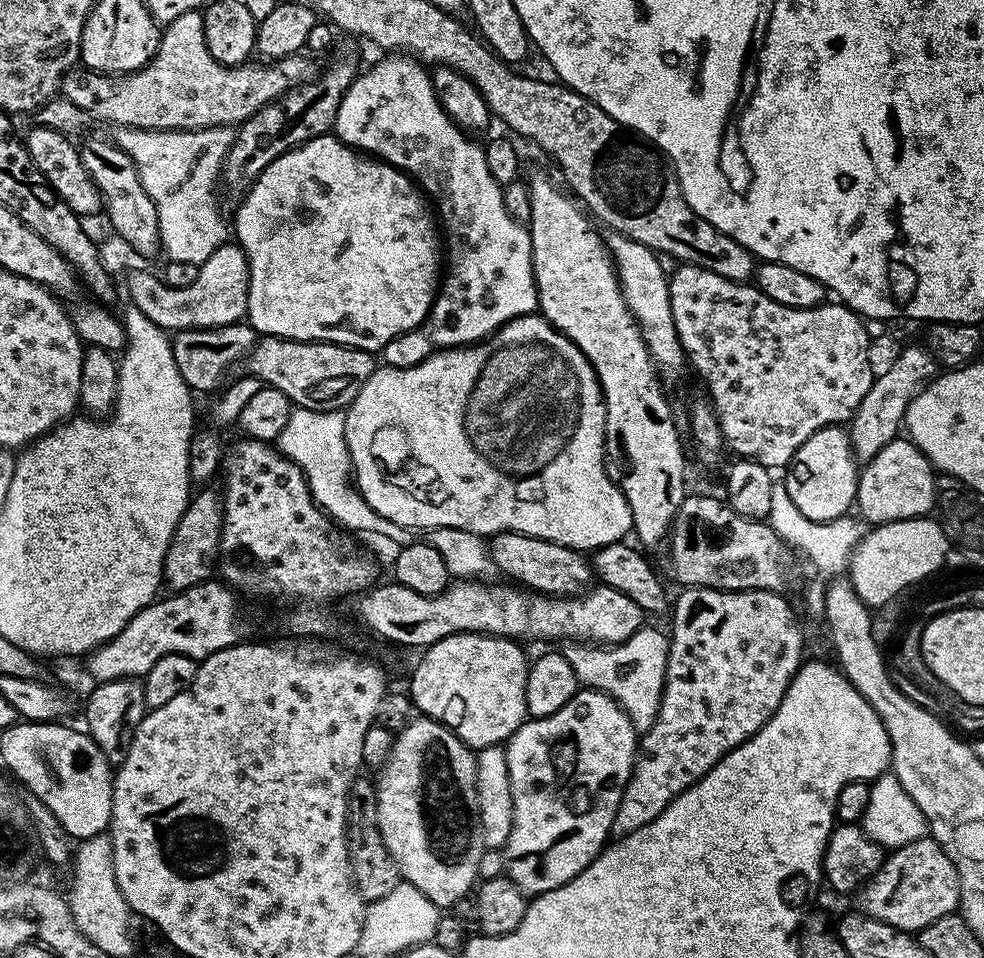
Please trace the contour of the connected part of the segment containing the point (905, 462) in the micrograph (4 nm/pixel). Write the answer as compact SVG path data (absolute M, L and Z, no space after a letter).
M911 439L890 441L872 460L863 465L856 486L859 515L869 525L894 523L899 520L919 520L933 511L938 500L938 480L932 477L934 465Z

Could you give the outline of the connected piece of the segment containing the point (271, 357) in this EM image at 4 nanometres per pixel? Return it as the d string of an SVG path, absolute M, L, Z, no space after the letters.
M280 336L257 339L246 357L248 372L260 379L261 385L282 390L297 408L312 411L344 412L366 386L366 378L376 371L375 355L345 344L327 344L325 340L284 340Z

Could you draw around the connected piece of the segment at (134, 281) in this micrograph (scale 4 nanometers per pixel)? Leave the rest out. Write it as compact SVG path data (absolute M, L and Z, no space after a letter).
M132 272L128 276L128 300L150 322L173 333L185 332L188 328L221 328L238 324L248 311L248 272L203 272L185 288L172 288L159 275L152 272Z

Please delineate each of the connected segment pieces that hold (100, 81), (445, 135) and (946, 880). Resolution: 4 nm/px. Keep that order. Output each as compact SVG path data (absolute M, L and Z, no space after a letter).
M199 11L187 12L170 21L163 29L155 58L139 72L106 76L103 72L89 72L80 66L65 74L60 81L60 92L76 108L89 112L107 126L163 130L166 132L197 132L199 128L232 128L248 120L267 104L272 104L287 94L291 88L309 84L314 78L312 64L304 54L287 56L271 62L249 62L231 68L214 62L206 50L204 22Z
M407 54L381 56L384 57L373 68L365 72L363 69L357 75L341 98L334 132L349 148L371 154L383 163L399 168L427 193L430 200L432 195L434 208L436 203L435 211L442 225L442 240L446 245L446 263L442 268L436 298L432 301L428 317L417 328L396 336L382 349L382 360L384 356L383 363L387 367L409 368L421 364L427 356L433 356L445 348L477 343L491 336L508 320L537 311L536 279L532 273L532 234L523 223L520 225L508 213L504 205L505 189L491 177L484 148L480 144L476 145L472 141L475 139L444 112L432 89L432 78L425 65Z
M926 835L895 849L884 865L864 883L859 896L859 907L865 916L873 916L878 922L886 922L903 932L917 934L932 922L959 909L960 875L943 846L931 835Z

